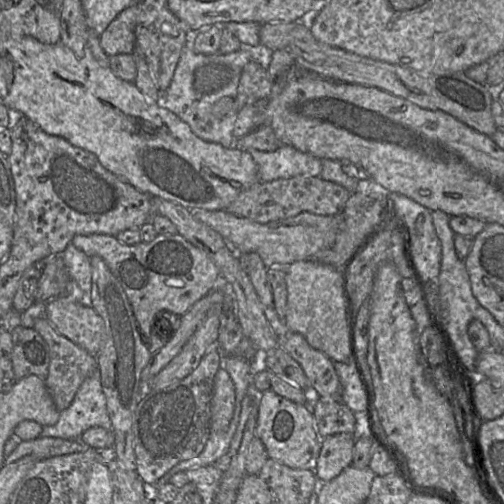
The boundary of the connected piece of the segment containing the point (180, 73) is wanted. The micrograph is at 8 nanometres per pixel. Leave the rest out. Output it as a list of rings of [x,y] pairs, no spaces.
[[[227,22],[227,23],[218,24],[218,25],[220,25],[221,28],[225,28],[225,29],[228,29],[229,31],[231,31],[239,39],[239,41],[242,43],[243,46],[239,50],[228,53],[228,54],[222,54],[220,52],[217,52],[215,54],[197,53],[194,48],[195,42],[193,42],[192,48],[188,48],[187,46],[184,46],[181,51],[181,55],[180,55],[179,61],[177,63],[170,86],[168,87],[168,89],[165,92],[162,92],[163,96],[158,95],[158,101],[159,101],[160,106],[163,106],[166,109],[170,110],[171,112],[175,113],[179,118],[181,118],[184,122],[186,122],[190,126],[191,130],[199,138],[201,138],[205,141],[208,141],[208,142],[219,143],[225,148],[232,148],[232,147],[236,147],[235,142],[237,139],[233,135],[234,123],[237,119],[238,112],[245,105],[244,101],[240,100],[240,94],[238,93],[238,85],[239,85],[239,81],[240,81],[242,70],[243,70],[244,66],[254,58],[255,51],[257,51],[258,49],[261,49],[260,37],[259,37],[259,31],[260,31],[261,24],[256,23],[256,22]]]

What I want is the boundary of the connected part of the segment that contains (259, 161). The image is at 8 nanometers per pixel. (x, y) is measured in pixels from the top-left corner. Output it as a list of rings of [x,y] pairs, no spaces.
[[[282,145],[274,151],[247,150],[258,167],[258,179],[269,182],[293,176],[318,176],[322,170],[321,159],[295,147]]]

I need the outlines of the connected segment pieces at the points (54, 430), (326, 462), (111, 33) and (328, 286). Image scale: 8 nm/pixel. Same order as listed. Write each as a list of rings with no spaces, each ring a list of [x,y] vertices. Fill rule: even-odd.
[[[99,367],[84,380],[70,406],[60,412],[57,422],[43,426],[40,436],[78,440],[90,427],[112,431]]]
[[[338,433],[323,437],[316,459],[315,475],[324,483],[335,479],[353,459],[355,438],[353,434]]]
[[[139,2],[120,12],[100,35],[100,44],[109,56],[133,53],[135,48],[135,26],[139,14]]]
[[[314,259],[293,262],[286,267],[287,304],[283,320],[286,326],[304,336],[315,349],[332,361],[351,363],[349,339],[350,306],[344,287],[344,271]]]

